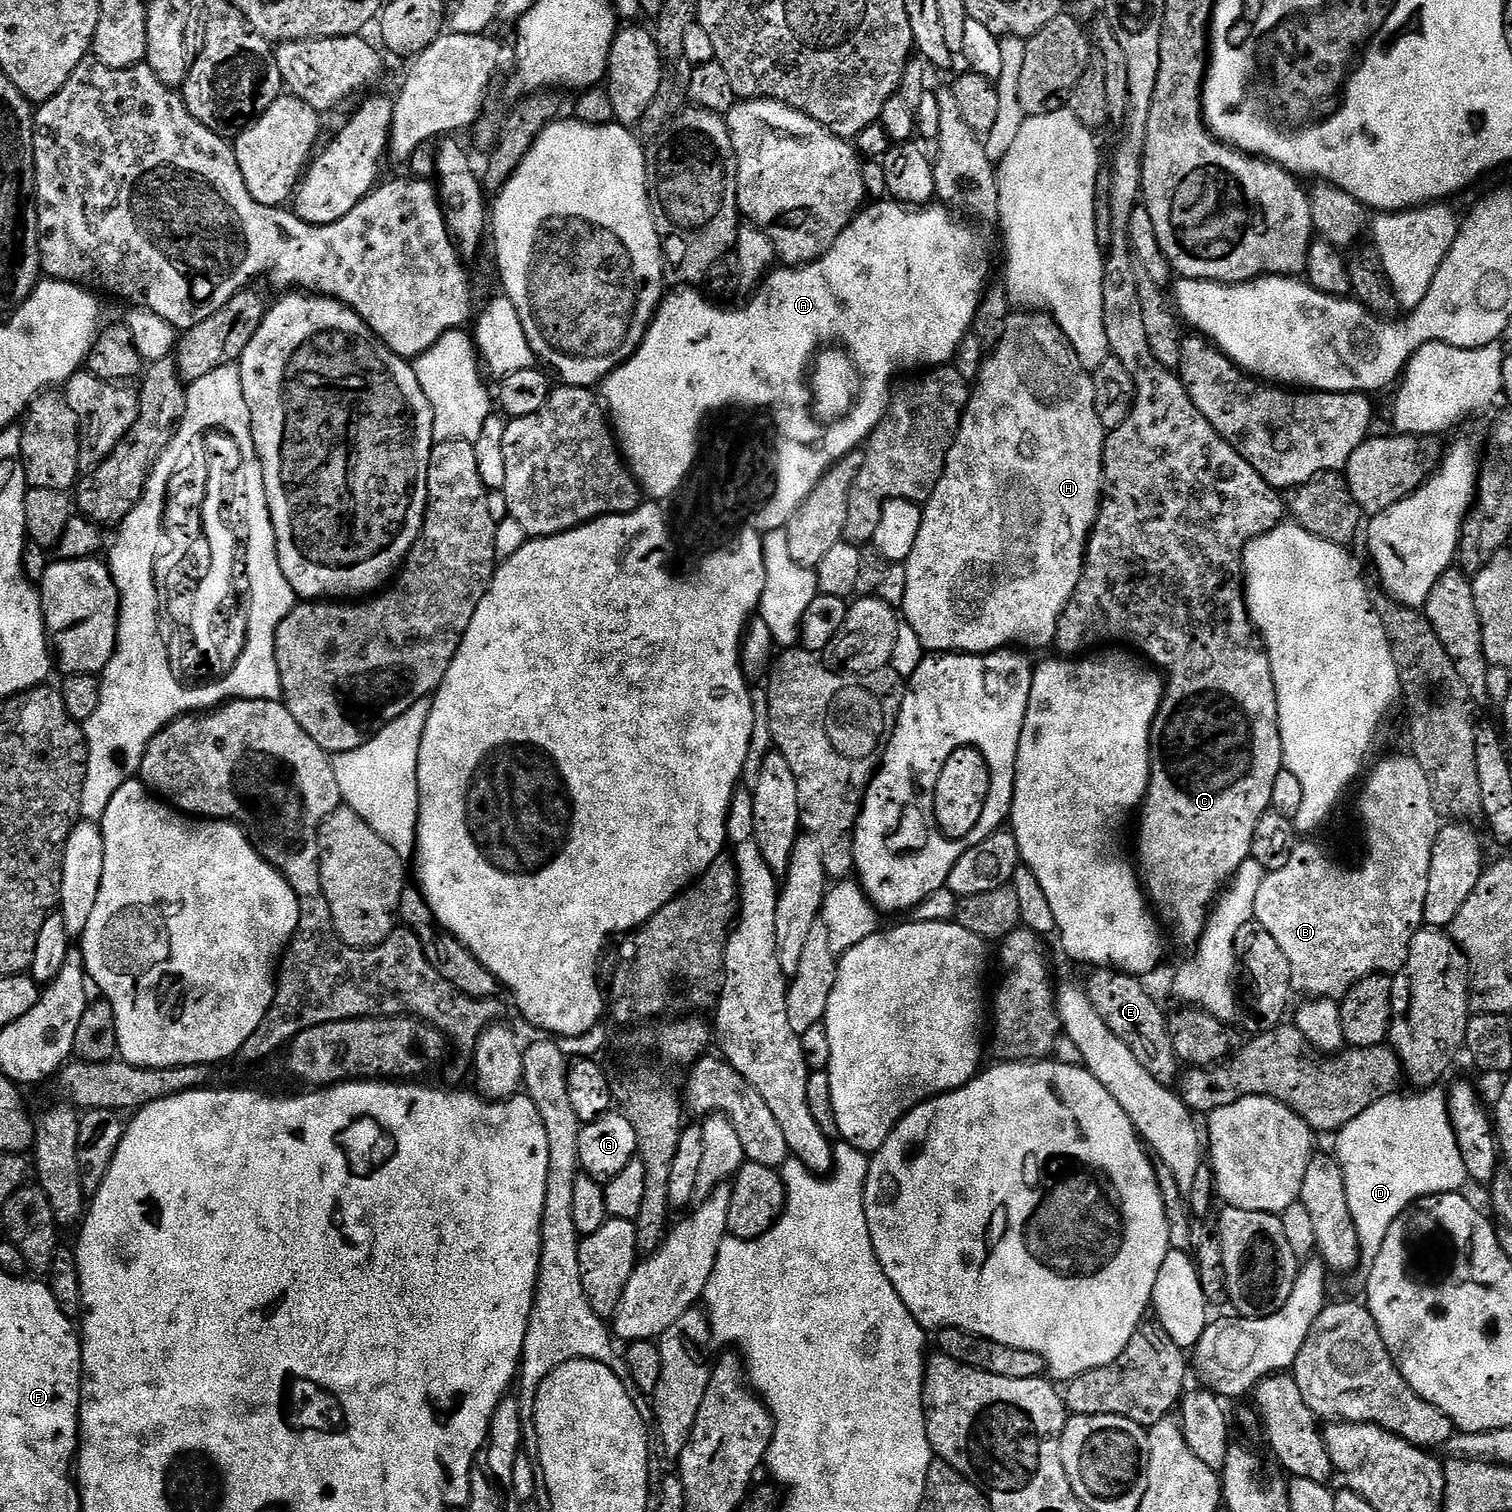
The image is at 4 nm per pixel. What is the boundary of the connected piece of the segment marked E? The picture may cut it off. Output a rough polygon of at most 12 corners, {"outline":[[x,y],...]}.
{"outline":[[1096,968],[1086,991],[1134,1058],[1171,1085],[1166,1012],[1137,977]]}

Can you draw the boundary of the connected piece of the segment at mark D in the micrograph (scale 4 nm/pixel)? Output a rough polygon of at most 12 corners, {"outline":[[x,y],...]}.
{"outline":[[1447,1093],[1380,1099],[1334,1138],[1359,1292],[1398,1215],[1469,1181]]}

